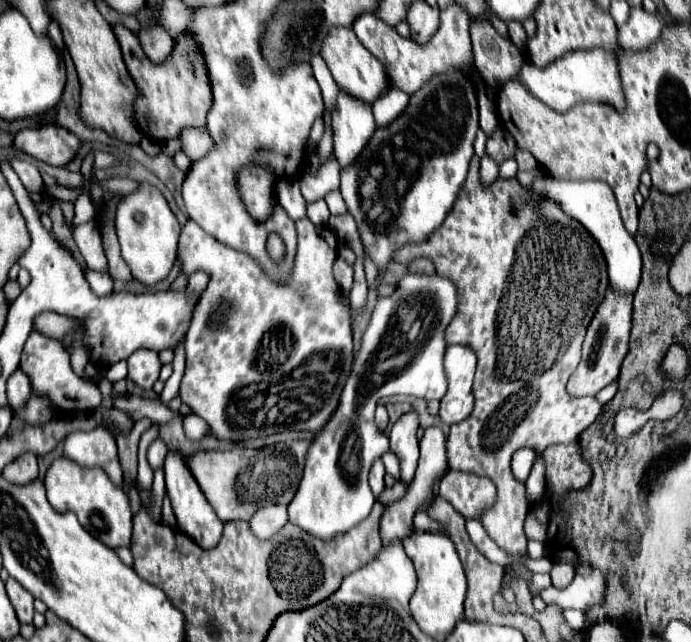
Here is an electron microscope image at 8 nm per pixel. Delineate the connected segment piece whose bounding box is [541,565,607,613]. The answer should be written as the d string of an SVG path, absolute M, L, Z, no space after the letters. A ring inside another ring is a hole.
M589 565L575 567L575 579L567 589L549 587L541 593L545 603L557 603L563 609L577 609L589 611L595 605L601 605L605 599L605 577L599 569Z

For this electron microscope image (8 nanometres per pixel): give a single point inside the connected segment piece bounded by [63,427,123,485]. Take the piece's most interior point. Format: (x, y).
(94, 449)

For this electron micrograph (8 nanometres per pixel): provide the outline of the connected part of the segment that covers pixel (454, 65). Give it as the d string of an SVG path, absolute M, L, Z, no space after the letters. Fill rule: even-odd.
M453 3L441 11L439 31L427 45L415 45L409 39L403 39L393 27L381 23L381 19L377 19L373 13L365 13L365 17L361 17L357 25L353 25L353 31L365 49L369 49L379 61L385 61L385 65L389 65L389 73L393 73L393 87L413 95L417 89L421 89L421 85L425 85L425 81L429 81L429 77L445 73L445 69L473 69L469 23L469 11L463 5Z

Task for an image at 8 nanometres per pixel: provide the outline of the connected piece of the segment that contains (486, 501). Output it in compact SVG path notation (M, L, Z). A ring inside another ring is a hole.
M449 471L441 479L439 495L445 497L463 517L479 519L495 501L493 483L487 477L475 477L471 473Z

